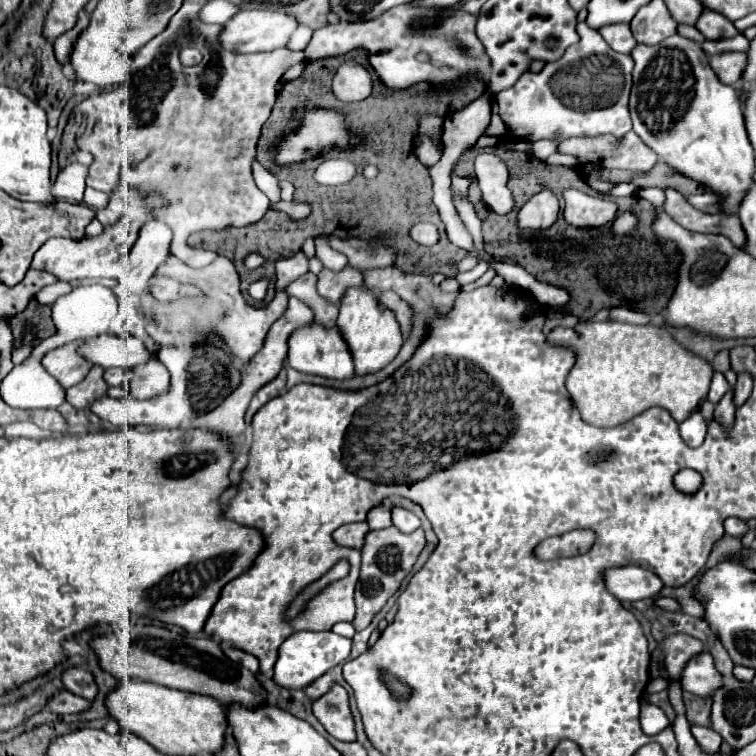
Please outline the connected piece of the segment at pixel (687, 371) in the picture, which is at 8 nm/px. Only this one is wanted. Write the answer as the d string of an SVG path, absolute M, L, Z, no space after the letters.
M579 322L575 328L555 328L547 336L549 344L567 346L575 352L575 366L567 376L567 392L577 406L581 418L599 428L613 428L625 424L633 416L641 414L647 408L659 406L665 408L677 422L687 420L705 400L713 368L693 356L691 352L683 350L669 330L655 328L655 326L633 326L633 324L617 324L617 322Z

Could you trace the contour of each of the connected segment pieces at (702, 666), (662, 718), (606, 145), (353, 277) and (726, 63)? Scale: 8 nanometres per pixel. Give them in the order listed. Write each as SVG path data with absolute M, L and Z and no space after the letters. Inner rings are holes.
M707 650L691 656L681 672L683 690L697 696L709 696L715 688L719 688L719 684L723 684L721 674L715 670L713 658Z
M643 702L641 704L641 714L639 714L639 722L641 722L641 728L645 734L657 734L661 732L663 728L667 728L671 722L667 720L665 712L659 710L657 706L649 704L649 702Z
M627 132L621 140L615 136L583 136L583 138L569 138L559 144L561 154L573 154L579 160L581 170L595 170L595 168L621 168L621 170L633 170L633 172L647 172L657 164L655 152L635 136L635 132Z
M343 268L341 272L331 272L331 270L321 270L319 280L317 280L317 292L323 296L329 304L341 304L345 292L349 288L361 288L365 284L363 276L353 270L353 268Z
M725 52L709 58L709 64L717 74L717 78L723 84L731 84L731 86L737 84L745 62L747 62L747 52Z

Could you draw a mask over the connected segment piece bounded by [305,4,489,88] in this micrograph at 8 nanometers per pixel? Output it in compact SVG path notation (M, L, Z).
M395 6L385 14L363 20L363 22L339 22L329 24L315 30L313 40L305 48L307 60L315 60L319 56L341 56L353 48L367 48L369 62L379 74L381 82L389 88L409 88L417 82L433 82L433 84L447 84L455 82L463 76L477 76L487 80L489 60L480 40L475 36L475 16L453 10L441 26L433 30L413 30L411 22L415 18L433 20L435 10L413 8L413 6Z

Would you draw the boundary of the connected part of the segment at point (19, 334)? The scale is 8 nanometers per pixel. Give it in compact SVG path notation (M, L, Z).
M35 298L27 304L27 308L19 314L15 314L9 324L13 326L13 336L15 336L15 346L13 350L23 346L23 338L25 338L25 330L33 332L31 338L31 346L37 346L39 342L43 342L45 338L53 336L57 332L53 318L51 318L51 304L43 306L39 304Z

